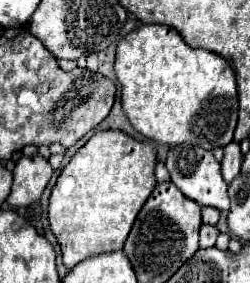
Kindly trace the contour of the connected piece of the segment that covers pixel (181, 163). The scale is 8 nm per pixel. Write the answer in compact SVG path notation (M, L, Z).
M175 145L169 149L165 165L167 171L171 173L171 181L185 197L193 199L203 207L214 207L219 211L229 210L228 184L223 181L220 162L215 161L211 151L205 151L203 147L197 145Z

